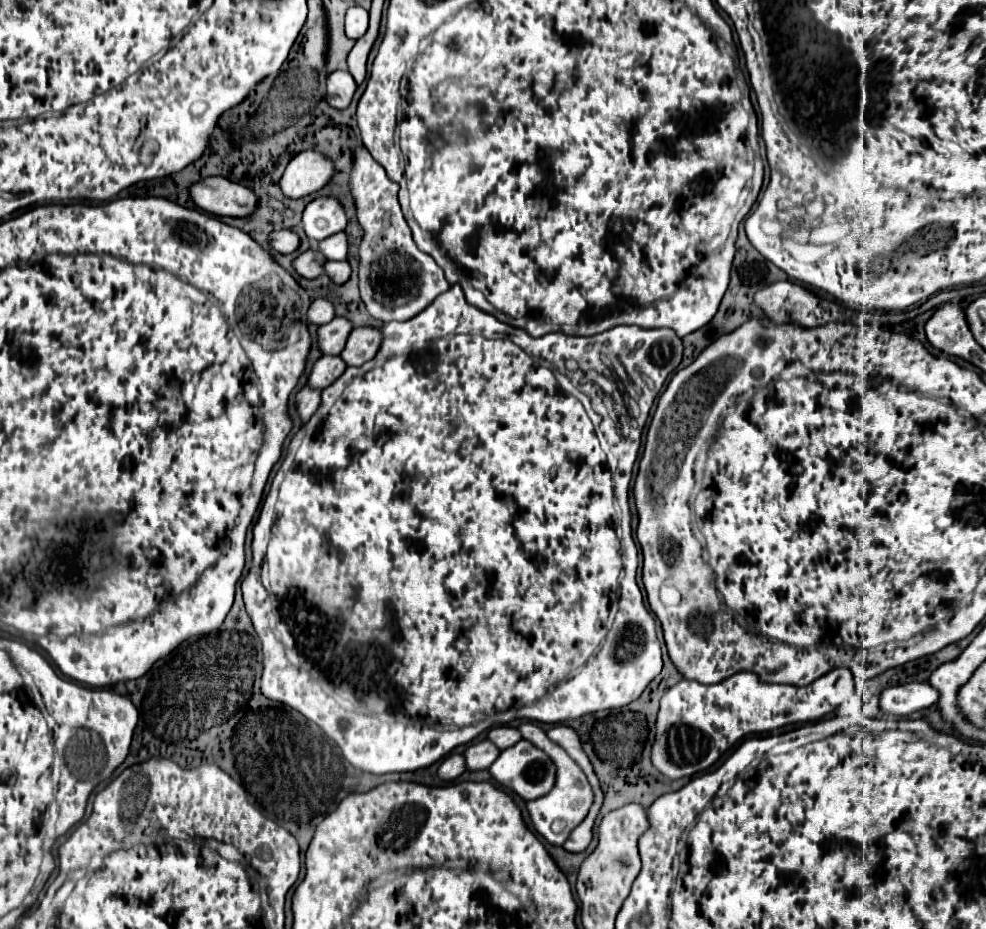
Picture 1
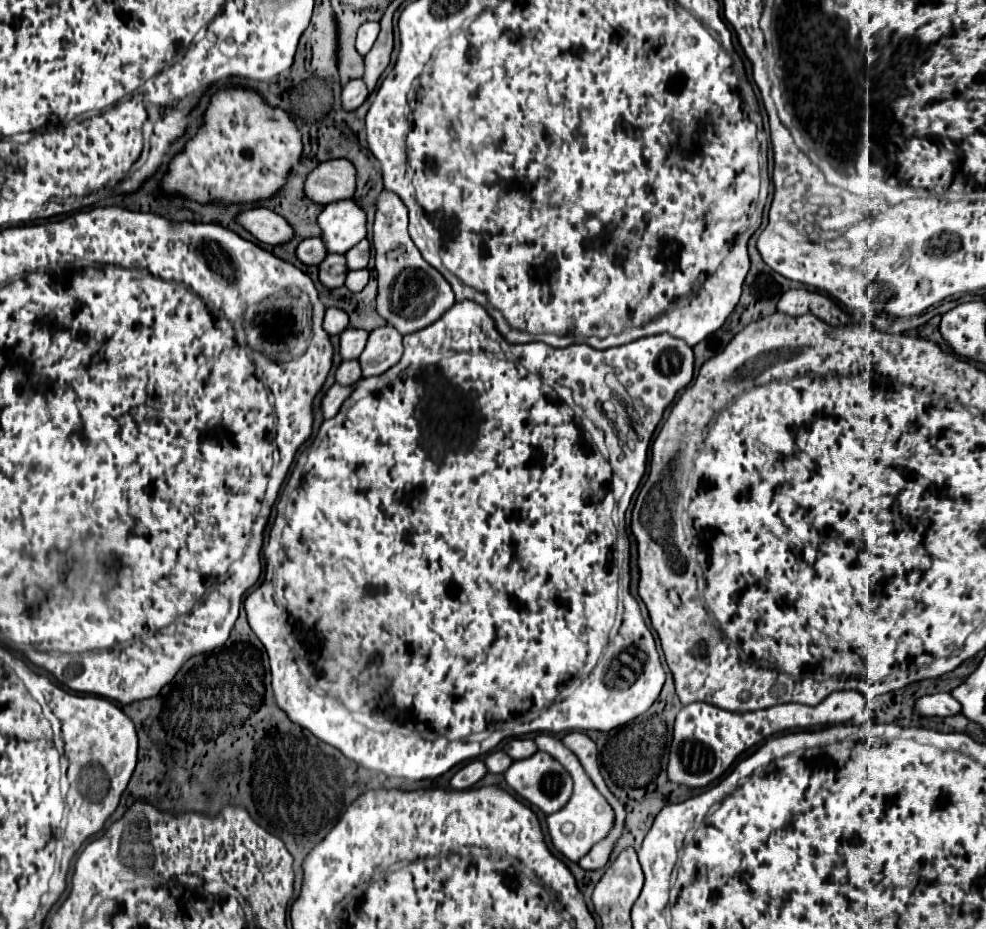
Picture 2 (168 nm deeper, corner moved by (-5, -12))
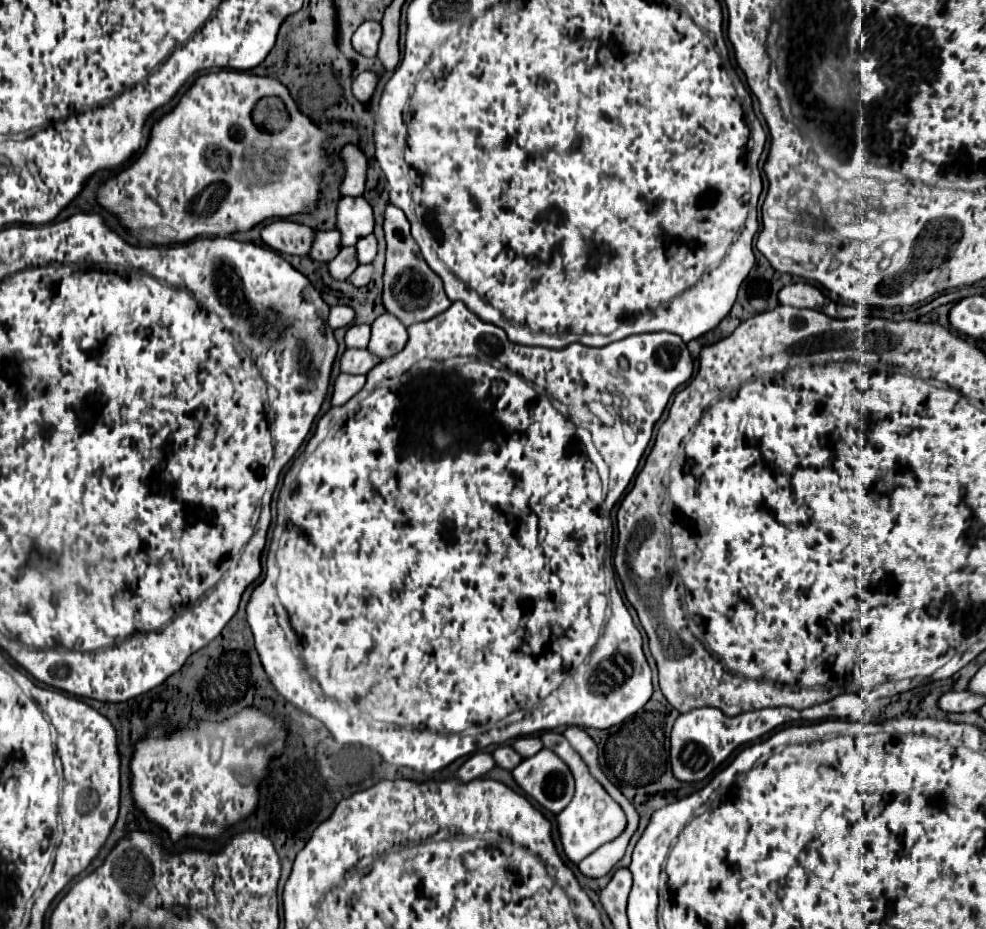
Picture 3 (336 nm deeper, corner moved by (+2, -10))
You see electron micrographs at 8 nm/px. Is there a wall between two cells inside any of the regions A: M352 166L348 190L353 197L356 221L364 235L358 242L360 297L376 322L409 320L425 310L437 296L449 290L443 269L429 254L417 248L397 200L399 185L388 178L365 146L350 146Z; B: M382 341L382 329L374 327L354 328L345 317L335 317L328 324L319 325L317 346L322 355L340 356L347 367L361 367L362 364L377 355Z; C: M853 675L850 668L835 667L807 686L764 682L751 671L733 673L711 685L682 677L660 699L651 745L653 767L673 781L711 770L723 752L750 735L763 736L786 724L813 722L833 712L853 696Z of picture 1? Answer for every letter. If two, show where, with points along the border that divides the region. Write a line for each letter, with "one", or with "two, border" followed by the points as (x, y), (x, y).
A: one
B: two, border (354, 329), (348, 334), (339, 355)
C: one

